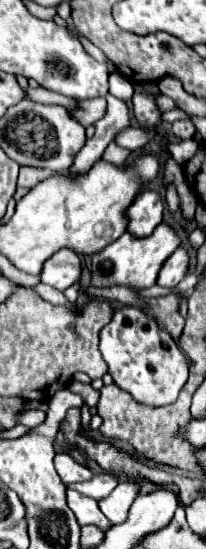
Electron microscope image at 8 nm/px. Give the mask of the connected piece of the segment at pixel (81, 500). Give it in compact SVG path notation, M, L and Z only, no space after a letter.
M67 489L67 503L69 503L71 511L75 513L79 525L93 523L93 525L101 527L103 531L107 531L111 527L109 520L101 513L97 501L93 501L93 499L89 499L89 497L73 491L73 489Z

